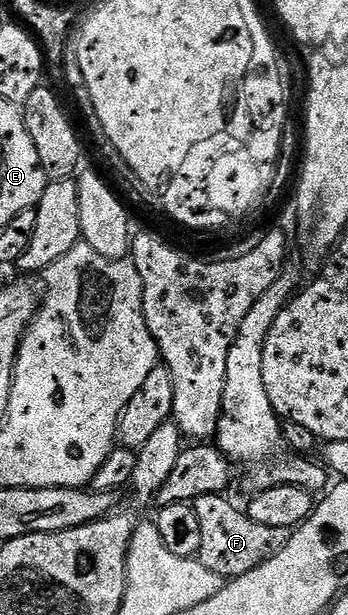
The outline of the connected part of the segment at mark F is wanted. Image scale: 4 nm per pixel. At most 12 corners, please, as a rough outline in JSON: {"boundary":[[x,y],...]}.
{"boundary":[[227,496],[194,503],[198,560],[231,579],[266,563],[292,538],[254,523]]}

